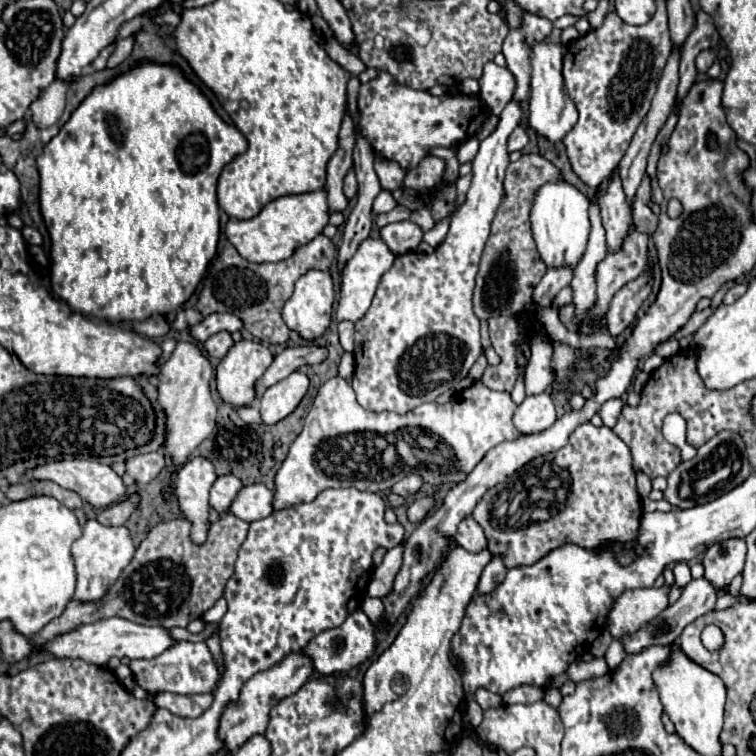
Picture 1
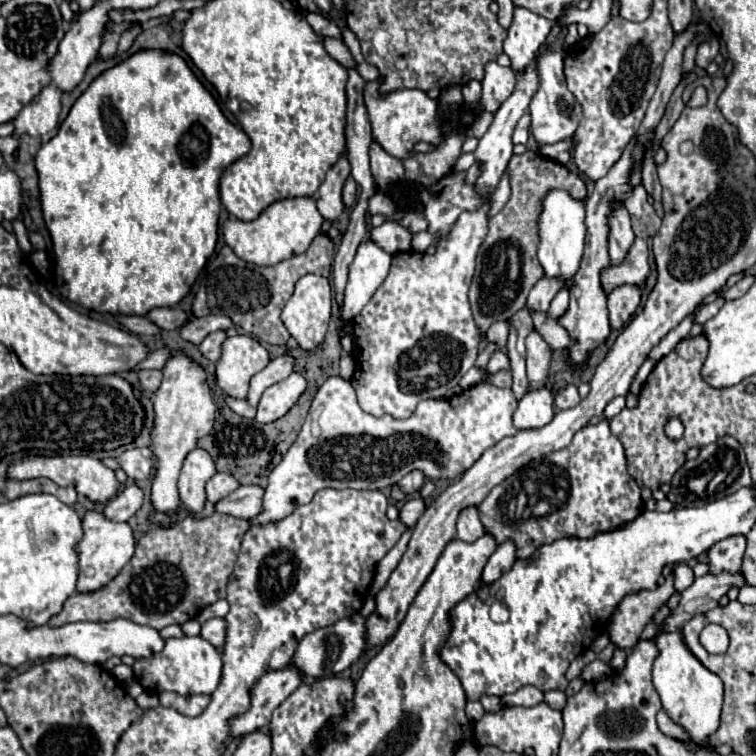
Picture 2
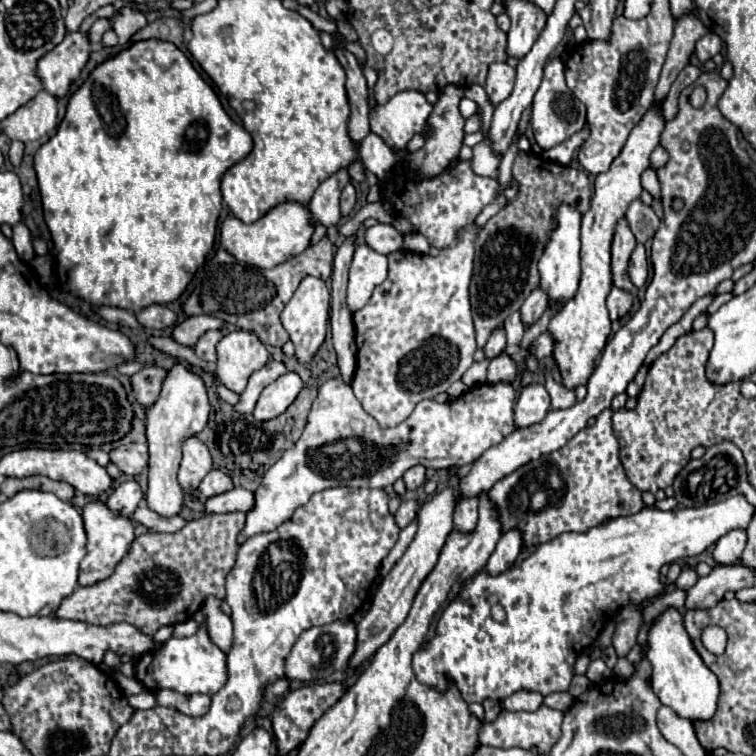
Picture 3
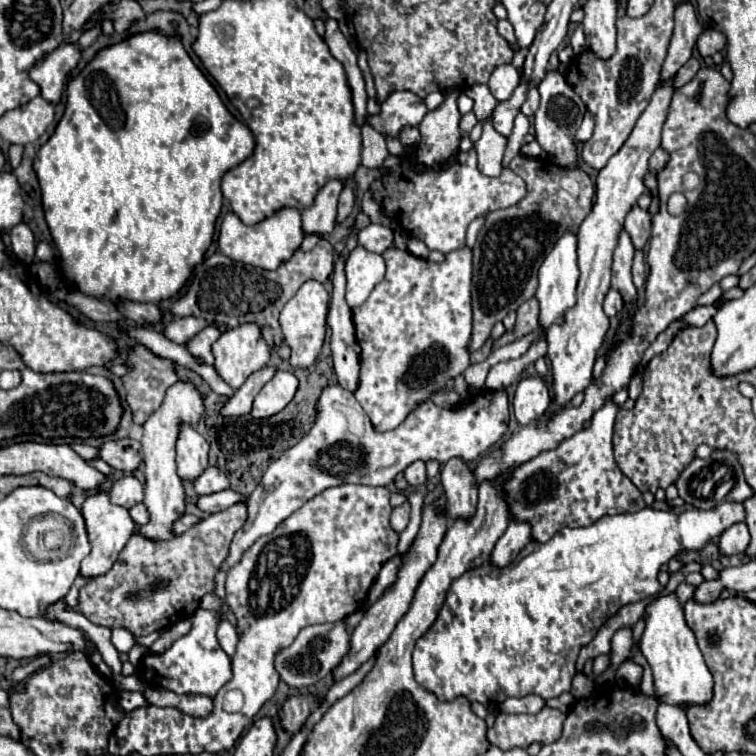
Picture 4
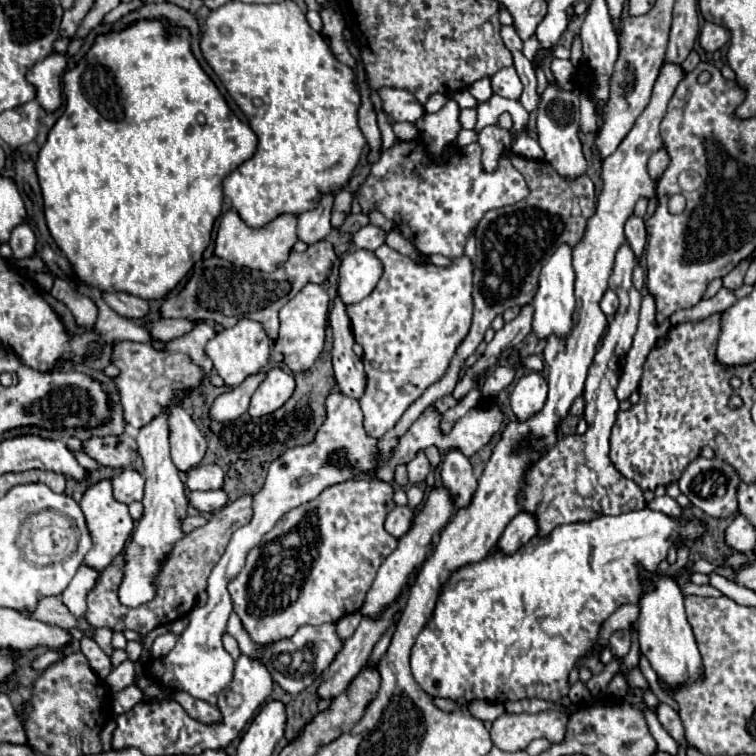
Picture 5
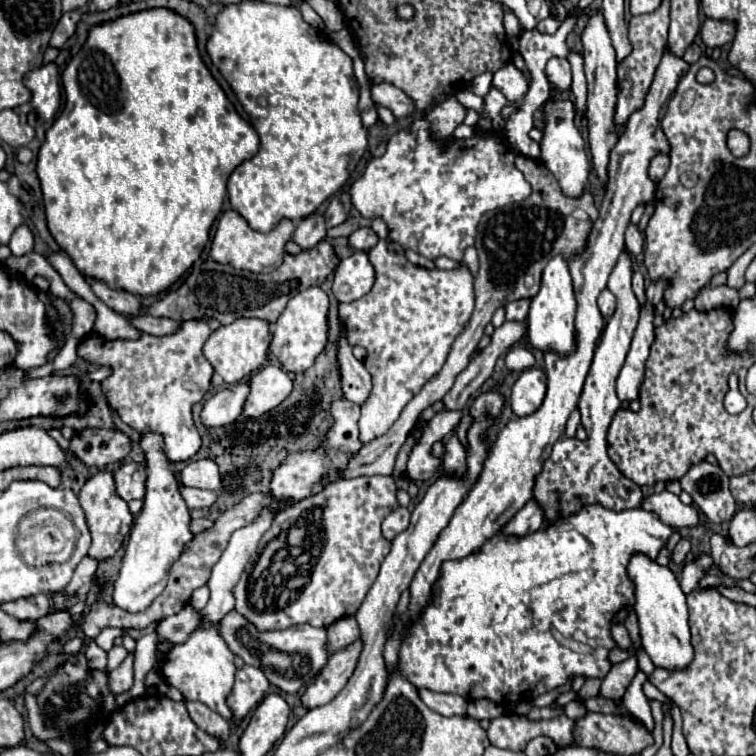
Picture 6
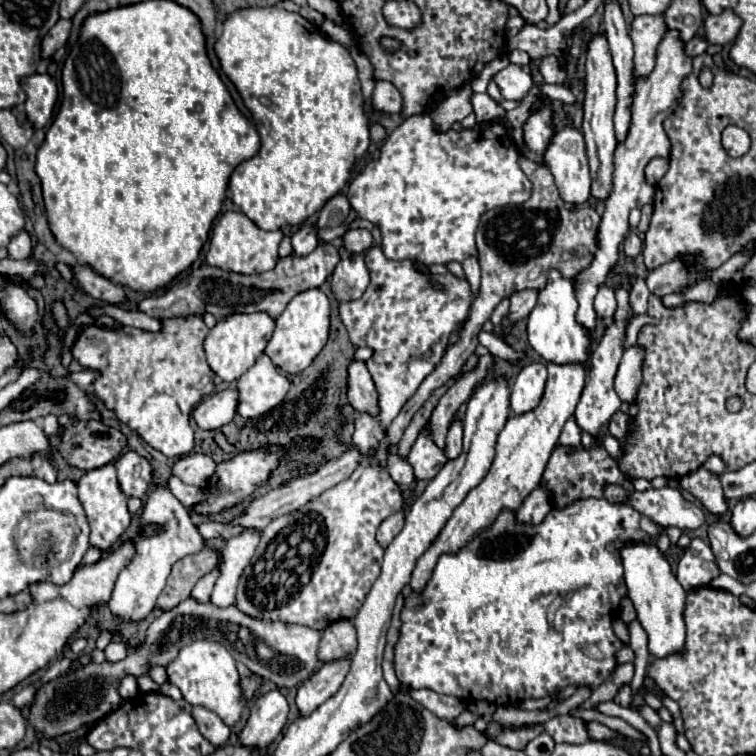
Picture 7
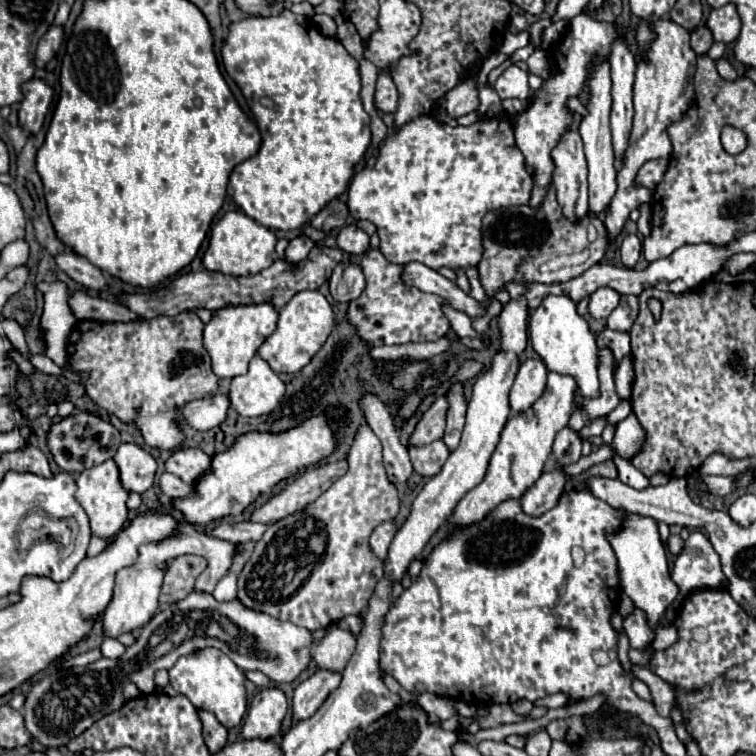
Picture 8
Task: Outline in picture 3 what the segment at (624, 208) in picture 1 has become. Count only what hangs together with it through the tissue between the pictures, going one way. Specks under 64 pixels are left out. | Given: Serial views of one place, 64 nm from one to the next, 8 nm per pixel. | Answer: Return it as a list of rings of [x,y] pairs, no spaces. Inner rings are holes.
[[[626,220],[618,222],[618,230],[614,234],[612,242],[612,280],[616,288],[622,288],[626,292],[634,290],[634,284],[628,278],[628,264],[630,264],[630,254],[636,248],[634,234],[626,226]]]

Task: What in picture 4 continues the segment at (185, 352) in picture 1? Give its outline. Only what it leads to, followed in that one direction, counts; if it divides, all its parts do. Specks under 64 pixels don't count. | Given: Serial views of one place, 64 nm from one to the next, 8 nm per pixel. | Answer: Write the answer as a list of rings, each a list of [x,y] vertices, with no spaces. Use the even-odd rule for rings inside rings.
[[[180,380],[166,390],[166,398],[162,406],[144,424],[144,436],[142,436],[142,456],[144,456],[144,476],[146,476],[144,506],[148,508],[150,520],[148,524],[140,526],[140,536],[148,540],[174,538],[172,526],[184,514],[184,508],[186,508],[184,486],[174,466],[174,438],[178,436],[178,426],[182,422],[190,422],[192,426],[196,426],[202,412],[204,412],[204,404],[198,390],[190,382]]]

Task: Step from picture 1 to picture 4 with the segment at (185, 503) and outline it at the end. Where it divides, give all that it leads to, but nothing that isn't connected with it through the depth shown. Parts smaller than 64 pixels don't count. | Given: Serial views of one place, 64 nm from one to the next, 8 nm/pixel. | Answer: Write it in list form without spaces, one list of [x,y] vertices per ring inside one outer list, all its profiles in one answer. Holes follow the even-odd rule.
[[[180,424],[176,440],[176,466],[182,480],[194,480],[208,466],[208,442],[190,424]]]

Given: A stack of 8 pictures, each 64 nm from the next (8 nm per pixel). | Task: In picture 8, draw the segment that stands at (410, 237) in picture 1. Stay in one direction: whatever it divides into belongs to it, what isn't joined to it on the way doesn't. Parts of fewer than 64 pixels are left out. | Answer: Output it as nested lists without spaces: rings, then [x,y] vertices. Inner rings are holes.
[[[350,224],[350,226],[344,226],[338,236],[336,236],[336,244],[342,252],[348,252],[348,254],[364,254],[370,246],[370,236],[360,230],[358,226]]]

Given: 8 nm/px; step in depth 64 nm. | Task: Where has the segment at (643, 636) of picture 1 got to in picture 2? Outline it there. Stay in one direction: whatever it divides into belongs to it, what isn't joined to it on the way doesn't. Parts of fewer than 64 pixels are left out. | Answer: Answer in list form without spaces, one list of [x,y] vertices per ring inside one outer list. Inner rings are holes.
[[[720,572],[696,578],[694,584],[682,592],[678,608],[670,612],[658,630],[662,630],[662,626],[666,626],[666,630],[680,630],[686,624],[686,618],[712,610],[730,588],[742,588],[744,584],[746,580],[742,572]]]

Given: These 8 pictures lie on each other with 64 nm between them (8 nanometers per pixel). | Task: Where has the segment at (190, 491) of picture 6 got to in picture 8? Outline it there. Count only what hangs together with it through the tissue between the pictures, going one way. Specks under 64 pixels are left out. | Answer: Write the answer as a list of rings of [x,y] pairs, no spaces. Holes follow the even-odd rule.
[[[164,472],[164,474],[160,476],[160,492],[162,492],[166,498],[182,498],[182,496],[186,496],[190,490],[192,490],[192,486],[190,486],[190,484],[184,484],[184,482],[182,482],[178,476],[174,476],[174,474]]]

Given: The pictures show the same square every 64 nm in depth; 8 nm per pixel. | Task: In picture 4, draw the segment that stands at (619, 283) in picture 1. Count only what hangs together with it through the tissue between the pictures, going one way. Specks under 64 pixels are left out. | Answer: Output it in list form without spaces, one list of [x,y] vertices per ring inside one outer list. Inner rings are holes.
[[[636,252],[636,256],[634,256],[632,274],[634,274],[634,284],[640,284],[640,288],[642,288],[644,282],[646,282],[646,266],[644,266],[644,256],[642,256],[642,252]]]

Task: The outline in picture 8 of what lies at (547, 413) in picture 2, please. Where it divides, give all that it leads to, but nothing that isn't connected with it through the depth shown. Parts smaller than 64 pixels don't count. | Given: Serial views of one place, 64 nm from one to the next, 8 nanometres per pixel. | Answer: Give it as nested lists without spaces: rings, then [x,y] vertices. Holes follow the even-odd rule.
[[[526,360],[520,364],[514,386],[510,390],[510,408],[514,412],[528,410],[546,388],[546,364],[542,360]]]

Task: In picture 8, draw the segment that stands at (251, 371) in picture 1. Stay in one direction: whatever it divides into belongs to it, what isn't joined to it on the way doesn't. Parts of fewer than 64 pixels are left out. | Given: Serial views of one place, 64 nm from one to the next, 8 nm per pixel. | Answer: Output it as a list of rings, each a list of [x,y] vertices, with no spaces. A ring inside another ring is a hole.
[[[250,304],[250,306],[224,306],[212,312],[210,322],[204,326],[204,346],[212,358],[212,370],[218,378],[234,378],[246,374],[250,360],[258,352],[258,346],[274,332],[278,322],[278,310],[274,304]]]

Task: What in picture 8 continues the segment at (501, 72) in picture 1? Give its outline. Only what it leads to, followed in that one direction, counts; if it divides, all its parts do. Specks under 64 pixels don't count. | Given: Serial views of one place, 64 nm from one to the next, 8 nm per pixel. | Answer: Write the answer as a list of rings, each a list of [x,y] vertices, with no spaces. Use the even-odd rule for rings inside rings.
[[[512,64],[510,68],[506,68],[496,84],[494,84],[496,92],[500,98],[518,98],[518,100],[526,100],[530,96],[530,86],[528,86],[528,72],[524,72],[522,68],[518,68],[516,64]]]

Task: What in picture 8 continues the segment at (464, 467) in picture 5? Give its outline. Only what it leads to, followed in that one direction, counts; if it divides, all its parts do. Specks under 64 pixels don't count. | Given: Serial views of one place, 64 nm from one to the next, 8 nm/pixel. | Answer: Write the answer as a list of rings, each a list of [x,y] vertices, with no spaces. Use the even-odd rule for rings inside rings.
[[[456,382],[446,392],[448,398],[448,412],[446,412],[446,430],[444,430],[444,442],[450,450],[454,450],[460,442],[460,434],[464,428],[464,416],[466,416],[466,392],[464,384]]]

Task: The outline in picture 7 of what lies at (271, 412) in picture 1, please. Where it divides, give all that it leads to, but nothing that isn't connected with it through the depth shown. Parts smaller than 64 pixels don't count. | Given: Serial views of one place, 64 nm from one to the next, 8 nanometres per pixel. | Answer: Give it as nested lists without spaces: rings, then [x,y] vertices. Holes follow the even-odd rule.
[[[266,354],[258,356],[254,366],[238,380],[238,406],[236,412],[242,418],[256,418],[272,410],[282,402],[290,382],[270,362]]]

